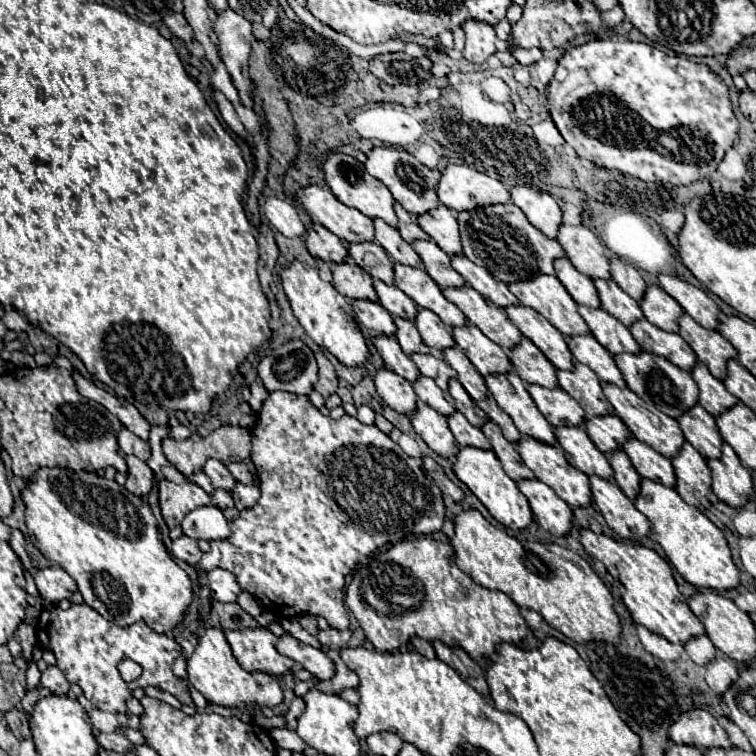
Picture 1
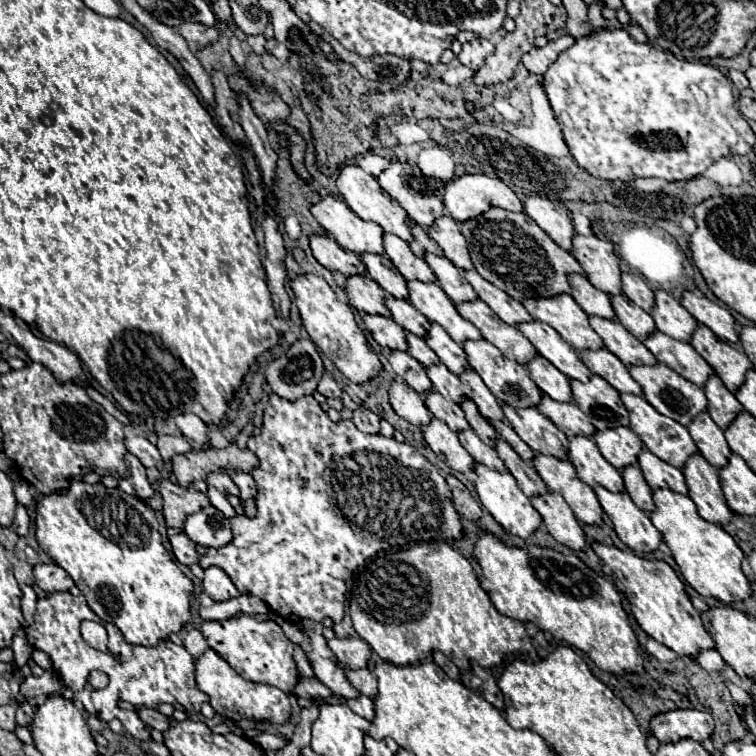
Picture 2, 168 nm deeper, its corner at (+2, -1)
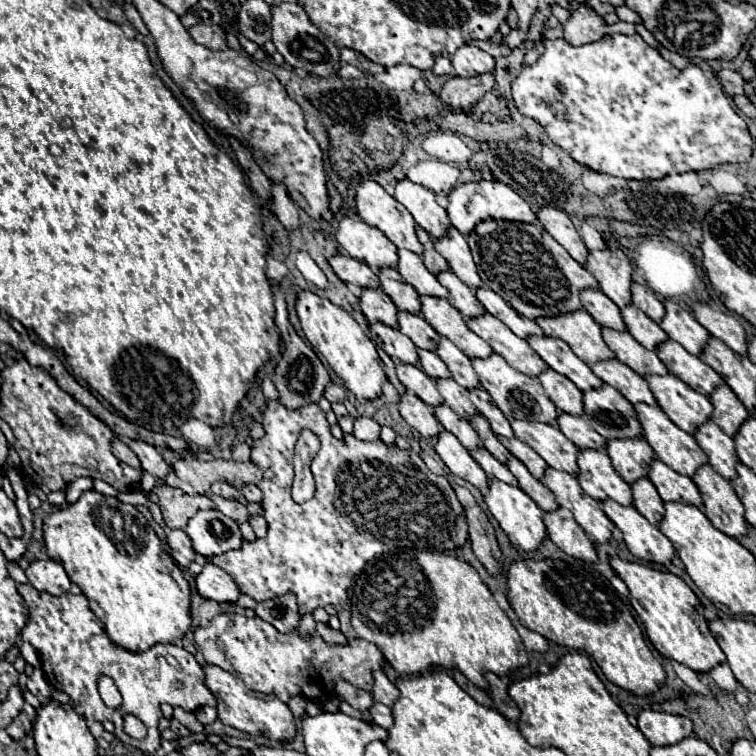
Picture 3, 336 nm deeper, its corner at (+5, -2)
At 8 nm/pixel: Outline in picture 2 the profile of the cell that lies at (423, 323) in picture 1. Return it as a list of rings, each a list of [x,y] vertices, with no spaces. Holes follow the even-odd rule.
[[[432,324],[430,332],[426,334],[426,344],[436,352],[436,356],[442,360],[442,364],[446,364],[450,372],[460,376],[468,368],[466,352],[448,336],[448,332],[442,326]]]

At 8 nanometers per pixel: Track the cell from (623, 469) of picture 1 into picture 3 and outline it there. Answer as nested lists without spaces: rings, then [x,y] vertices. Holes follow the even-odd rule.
[[[641,477],[639,481],[631,483],[631,491],[633,491],[633,505],[635,509],[651,523],[651,525],[659,525],[659,521],[663,519],[663,501],[657,495],[657,489],[653,487],[653,483],[647,477]]]

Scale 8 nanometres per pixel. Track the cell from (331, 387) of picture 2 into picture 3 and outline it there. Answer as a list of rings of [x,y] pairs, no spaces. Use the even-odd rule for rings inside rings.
[[[329,383],[325,389],[325,399],[329,403],[343,403],[345,401],[345,387],[339,387],[335,383]]]

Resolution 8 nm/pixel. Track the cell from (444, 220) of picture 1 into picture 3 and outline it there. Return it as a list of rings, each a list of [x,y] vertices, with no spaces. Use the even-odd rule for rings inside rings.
[[[449,227],[449,231],[435,241],[435,249],[447,259],[451,271],[471,289],[477,289],[483,285],[483,281],[477,275],[477,267],[473,263],[469,245],[465,241],[465,237],[455,229]]]

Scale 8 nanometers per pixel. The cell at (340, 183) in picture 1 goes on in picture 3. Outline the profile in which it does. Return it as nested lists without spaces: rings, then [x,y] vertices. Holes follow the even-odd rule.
[[[363,179],[357,183],[355,205],[359,217],[367,225],[383,231],[397,247],[409,249],[417,255],[423,253],[423,245],[415,235],[415,219],[377,181]]]

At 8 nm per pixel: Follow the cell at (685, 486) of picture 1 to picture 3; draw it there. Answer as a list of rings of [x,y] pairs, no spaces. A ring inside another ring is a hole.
[[[701,465],[691,479],[703,497],[703,513],[707,519],[729,537],[745,535],[749,525],[731,483],[715,473],[711,465]]]

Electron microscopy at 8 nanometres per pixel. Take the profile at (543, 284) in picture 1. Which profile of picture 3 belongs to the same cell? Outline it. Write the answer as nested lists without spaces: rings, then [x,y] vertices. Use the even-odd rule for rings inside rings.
[[[585,309],[557,317],[537,317],[537,325],[545,335],[565,341],[587,365],[615,357],[601,337],[601,325]]]

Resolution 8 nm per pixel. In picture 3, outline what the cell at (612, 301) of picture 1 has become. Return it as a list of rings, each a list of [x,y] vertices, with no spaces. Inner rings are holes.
[[[627,305],[621,309],[621,315],[623,315],[623,321],[627,325],[627,331],[639,343],[645,343],[645,347],[649,347],[649,351],[655,351],[659,343],[669,339],[667,333],[653,319],[649,319],[639,307]]]

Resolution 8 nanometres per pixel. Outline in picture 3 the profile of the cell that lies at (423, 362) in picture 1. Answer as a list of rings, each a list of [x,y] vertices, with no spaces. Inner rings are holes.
[[[451,377],[447,379],[437,379],[437,389],[441,393],[441,397],[445,399],[445,405],[449,405],[457,415],[465,417],[465,419],[471,419],[477,409],[475,405],[469,401],[467,397],[467,389],[463,389],[459,383],[455,383]]]

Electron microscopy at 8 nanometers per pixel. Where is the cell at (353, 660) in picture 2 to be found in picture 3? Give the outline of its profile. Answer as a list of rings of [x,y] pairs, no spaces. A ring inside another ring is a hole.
[[[317,623],[317,633],[325,639],[325,643],[329,645],[347,645],[347,639],[341,631],[333,631],[329,625],[323,625],[323,623]]]

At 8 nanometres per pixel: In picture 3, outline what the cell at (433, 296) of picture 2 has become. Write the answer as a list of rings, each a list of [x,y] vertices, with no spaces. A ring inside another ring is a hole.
[[[423,295],[421,315],[439,335],[453,341],[465,355],[489,357],[493,353],[493,349],[465,325],[463,315],[447,299]]]

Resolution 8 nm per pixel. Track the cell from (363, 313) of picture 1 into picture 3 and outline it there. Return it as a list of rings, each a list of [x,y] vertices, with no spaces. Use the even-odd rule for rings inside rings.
[[[371,323],[369,325],[369,333],[371,333],[371,339],[389,355],[389,357],[395,357],[403,363],[417,363],[417,347],[415,343],[407,337],[407,335],[401,335],[401,331],[393,329],[393,327],[387,327],[383,323]]]

